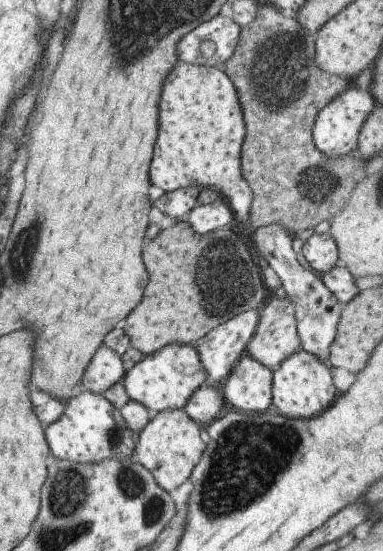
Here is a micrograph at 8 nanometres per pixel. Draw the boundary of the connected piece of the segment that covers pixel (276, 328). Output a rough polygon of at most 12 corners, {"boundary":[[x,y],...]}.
{"boundary":[[273,297],[258,309],[245,353],[275,368],[300,346],[294,309]]}

